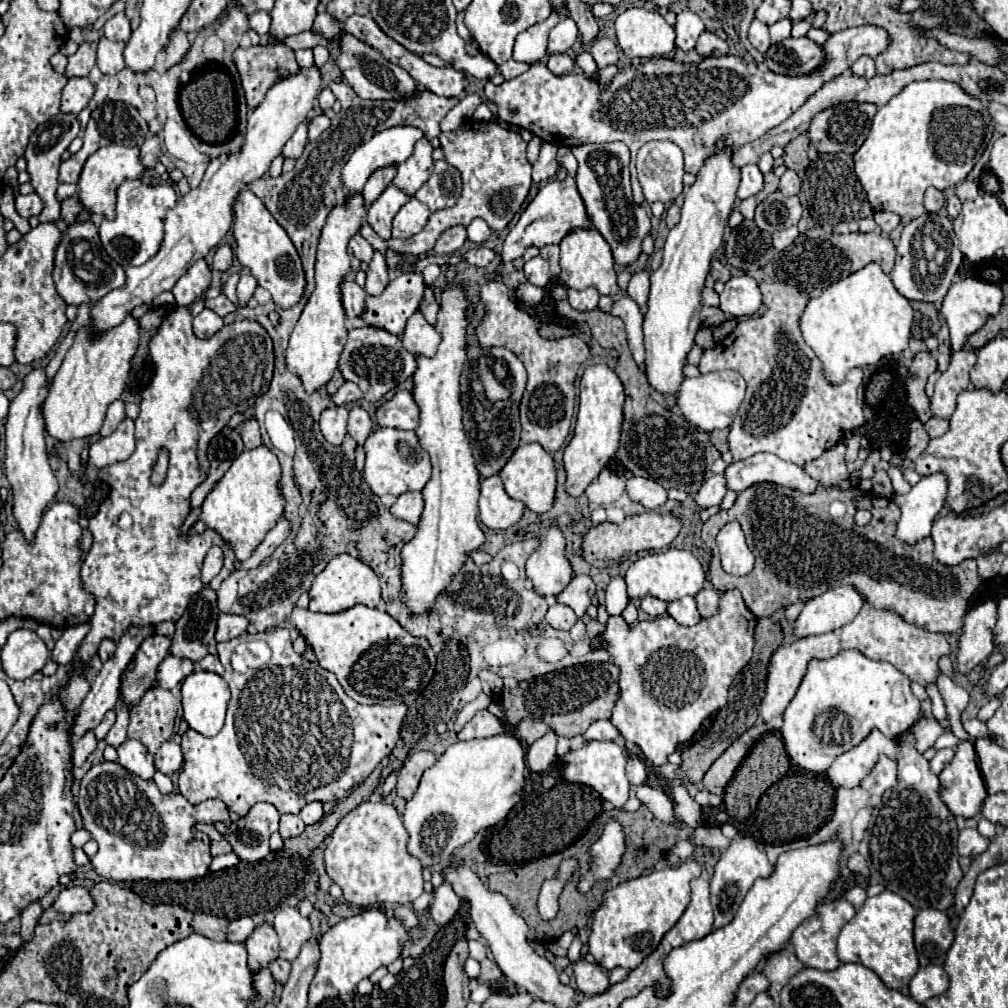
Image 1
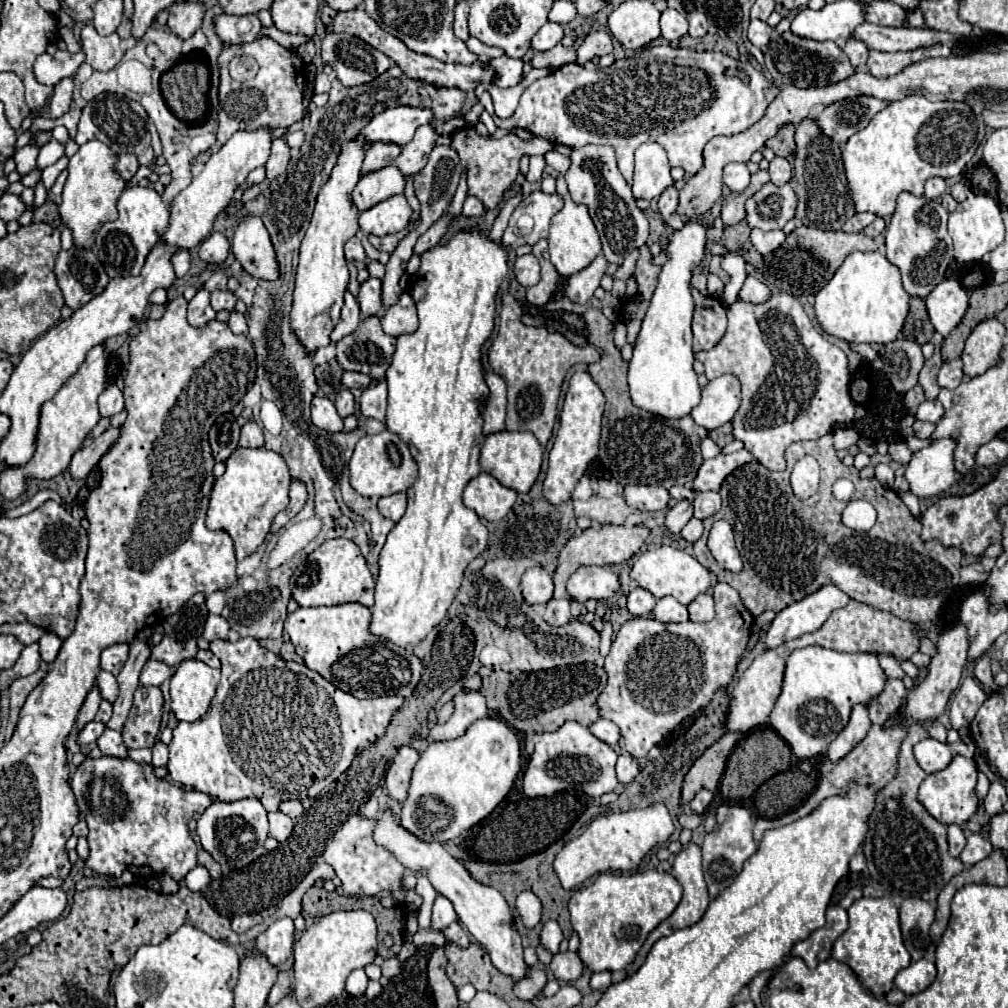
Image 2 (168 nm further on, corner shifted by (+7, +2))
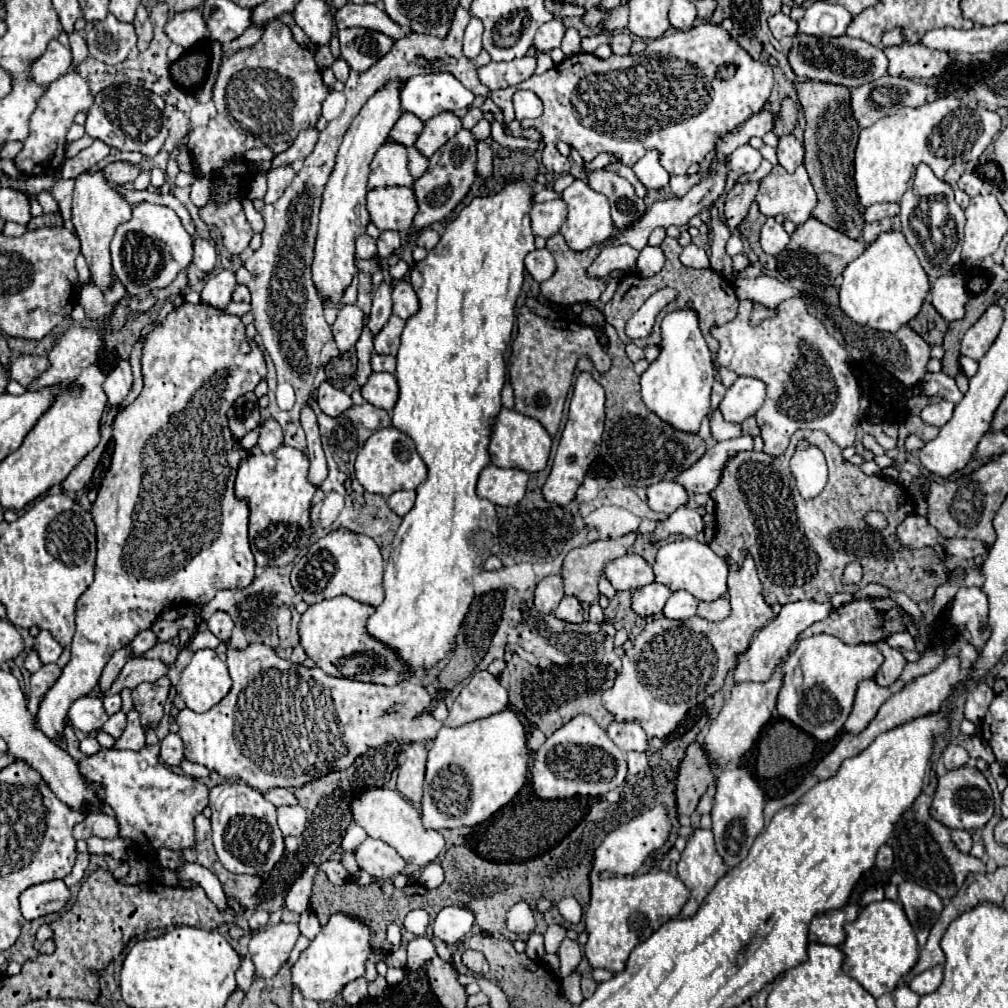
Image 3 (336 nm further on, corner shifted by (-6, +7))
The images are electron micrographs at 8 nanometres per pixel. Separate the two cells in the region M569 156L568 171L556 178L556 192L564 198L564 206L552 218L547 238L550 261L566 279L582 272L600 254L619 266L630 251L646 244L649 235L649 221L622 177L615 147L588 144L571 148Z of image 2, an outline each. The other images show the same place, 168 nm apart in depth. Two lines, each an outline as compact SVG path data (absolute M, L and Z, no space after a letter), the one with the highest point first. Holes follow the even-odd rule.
M588 144L571 148L570 166L565 181L574 204L585 205L601 239L602 254L606 262L620 265L630 251L645 245L649 235L648 219L639 209L631 187L618 167L615 147Z
M559 174L556 178L556 192L564 198L564 206L554 215L549 228L547 238L549 257L561 278L567 279L575 273L582 272L582 269L586 269L598 255L602 254L601 239L586 206L574 204L571 200L565 175Z

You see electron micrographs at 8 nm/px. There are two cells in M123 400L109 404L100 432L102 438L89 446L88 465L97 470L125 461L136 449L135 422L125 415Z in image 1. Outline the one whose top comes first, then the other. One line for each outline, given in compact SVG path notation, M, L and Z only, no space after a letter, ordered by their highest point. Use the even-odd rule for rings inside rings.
M121 398L116 399L113 403L109 404L109 408L106 411L104 423L100 432L102 437L107 437L108 435L111 435L111 433L114 433L117 426L119 426L119 423L121 423L123 419L127 418L127 415L125 415L125 405L126 403L124 403Z
M129 417L123 419L114 433L107 437L102 437L89 446L88 465L100 470L103 467L113 465L113 463L125 461L136 449L134 432L134 420Z

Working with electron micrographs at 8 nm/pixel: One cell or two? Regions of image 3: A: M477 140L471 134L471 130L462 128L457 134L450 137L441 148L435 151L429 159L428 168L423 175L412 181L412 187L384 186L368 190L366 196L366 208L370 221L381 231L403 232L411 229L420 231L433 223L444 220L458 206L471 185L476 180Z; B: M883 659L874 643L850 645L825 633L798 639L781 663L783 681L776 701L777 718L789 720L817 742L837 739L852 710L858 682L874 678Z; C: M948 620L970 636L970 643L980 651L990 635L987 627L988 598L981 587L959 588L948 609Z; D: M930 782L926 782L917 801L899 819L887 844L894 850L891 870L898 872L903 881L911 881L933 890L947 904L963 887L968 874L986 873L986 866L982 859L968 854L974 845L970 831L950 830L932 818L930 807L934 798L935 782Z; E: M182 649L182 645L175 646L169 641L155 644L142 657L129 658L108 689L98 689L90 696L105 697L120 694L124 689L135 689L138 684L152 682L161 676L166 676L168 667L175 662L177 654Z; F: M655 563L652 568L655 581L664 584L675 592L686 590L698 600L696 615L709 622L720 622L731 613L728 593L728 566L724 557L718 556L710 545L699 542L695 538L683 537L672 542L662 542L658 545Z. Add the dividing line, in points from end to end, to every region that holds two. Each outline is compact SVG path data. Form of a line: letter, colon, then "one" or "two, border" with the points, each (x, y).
A: two, border (412, 187), (411, 190), (414, 193), (417, 205), (417, 210), (411, 223), (413, 228)
B: one
C: one
D: two, border (950, 830), (951, 842), (960, 851), (967, 854)
E: two, border (142, 657), (160, 659), (168, 666)
F: two, border (726, 596), (718, 597), (712, 601), (698, 601)

